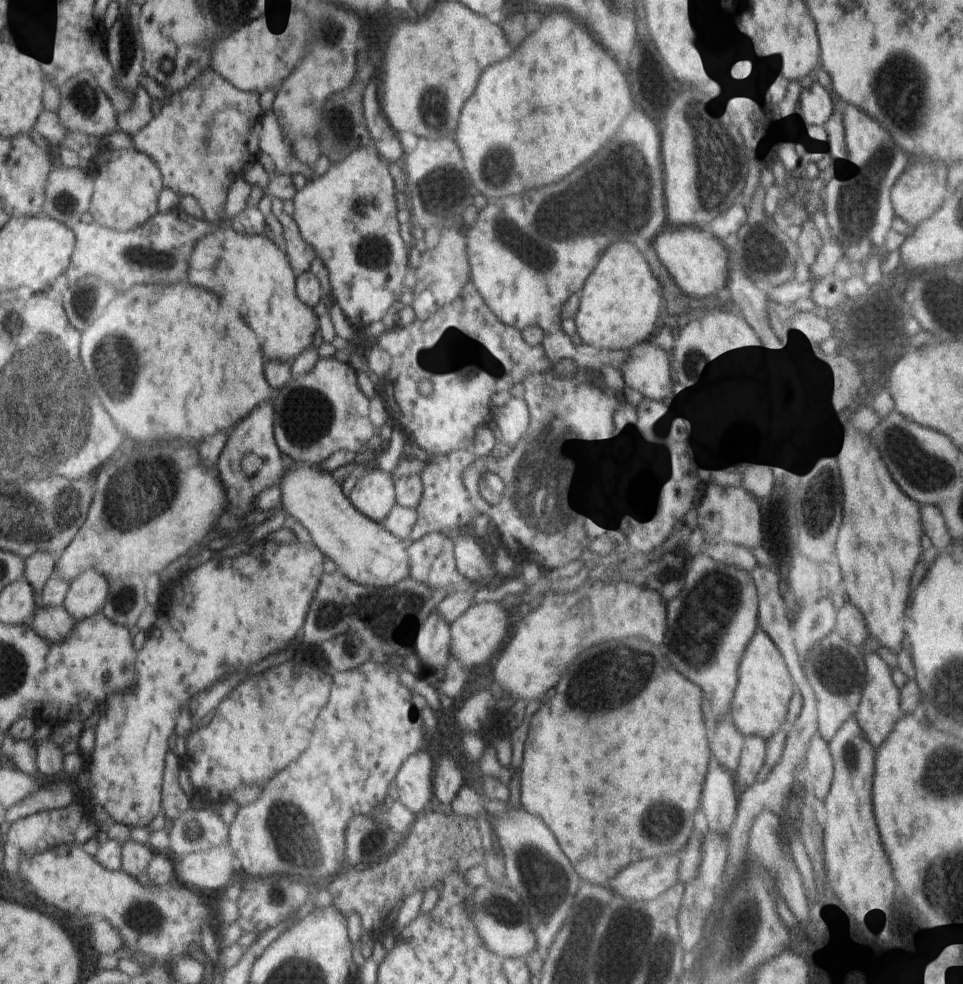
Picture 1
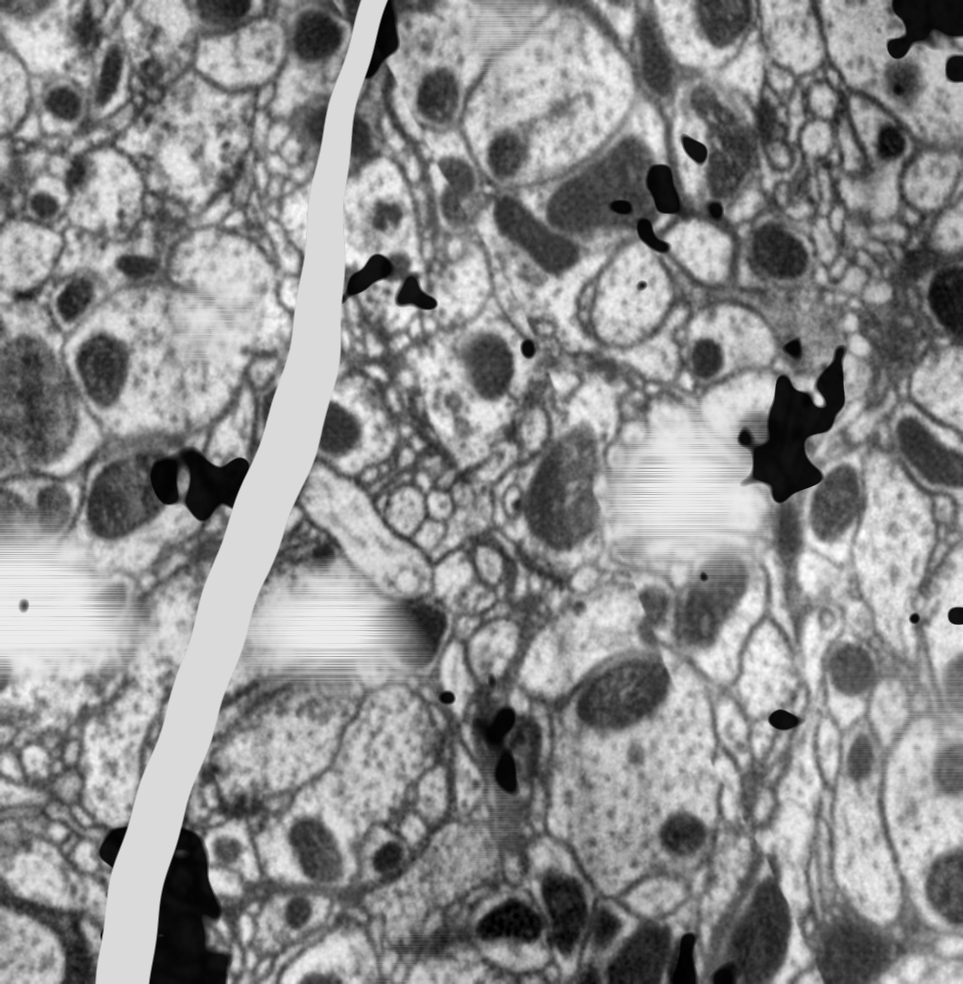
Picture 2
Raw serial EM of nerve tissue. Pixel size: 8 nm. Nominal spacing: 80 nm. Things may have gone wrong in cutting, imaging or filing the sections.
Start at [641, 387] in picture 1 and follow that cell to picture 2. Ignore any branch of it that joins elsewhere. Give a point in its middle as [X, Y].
[657, 360]

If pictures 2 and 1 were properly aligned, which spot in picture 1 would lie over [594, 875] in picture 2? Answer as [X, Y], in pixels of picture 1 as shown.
[573, 860]

